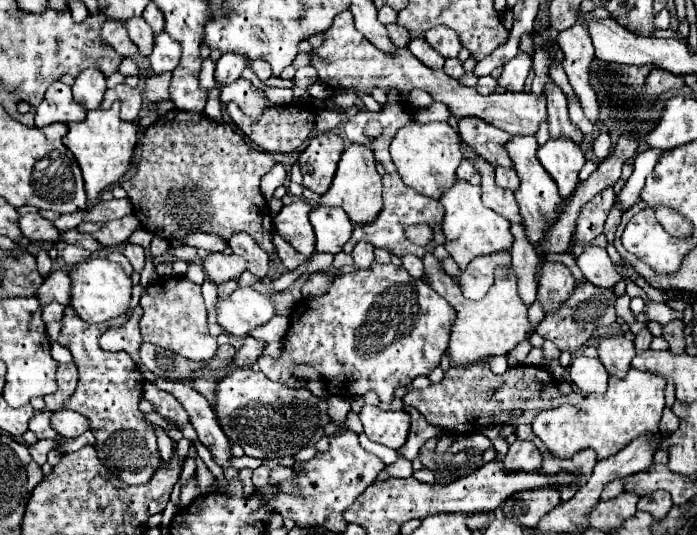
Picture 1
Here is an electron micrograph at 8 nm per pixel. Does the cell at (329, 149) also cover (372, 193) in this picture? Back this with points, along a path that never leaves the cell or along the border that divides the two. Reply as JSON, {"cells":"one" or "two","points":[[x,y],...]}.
{"cells":"two","points":[[322,195],[330,189],[334,181],[337,165],[346,144]]}

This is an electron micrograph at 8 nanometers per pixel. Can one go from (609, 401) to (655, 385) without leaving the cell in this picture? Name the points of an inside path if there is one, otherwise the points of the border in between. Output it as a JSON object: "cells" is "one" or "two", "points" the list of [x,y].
{"cells":"one","points":[[634,403]]}

